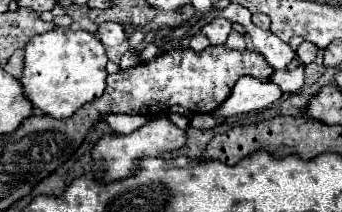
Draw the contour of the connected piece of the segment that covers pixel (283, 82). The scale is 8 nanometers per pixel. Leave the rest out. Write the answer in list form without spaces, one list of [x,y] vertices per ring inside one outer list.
[[[304,68],[294,70],[275,70],[271,81],[278,84],[284,93],[294,93],[304,86]]]

